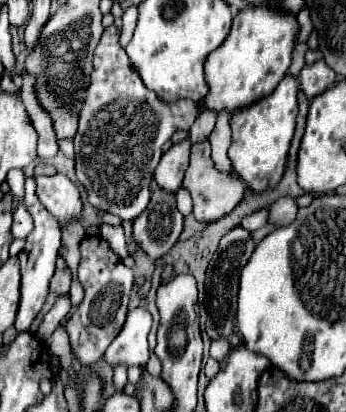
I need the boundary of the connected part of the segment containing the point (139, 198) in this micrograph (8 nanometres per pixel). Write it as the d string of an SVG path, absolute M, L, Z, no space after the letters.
M104 29L94 49L90 83L74 137L76 177L86 187L90 205L124 221L136 219L150 201L150 181L162 157L162 145L172 133L190 131L198 113L198 103L190 99L164 105L154 91L148 91L118 45L118 29Z

